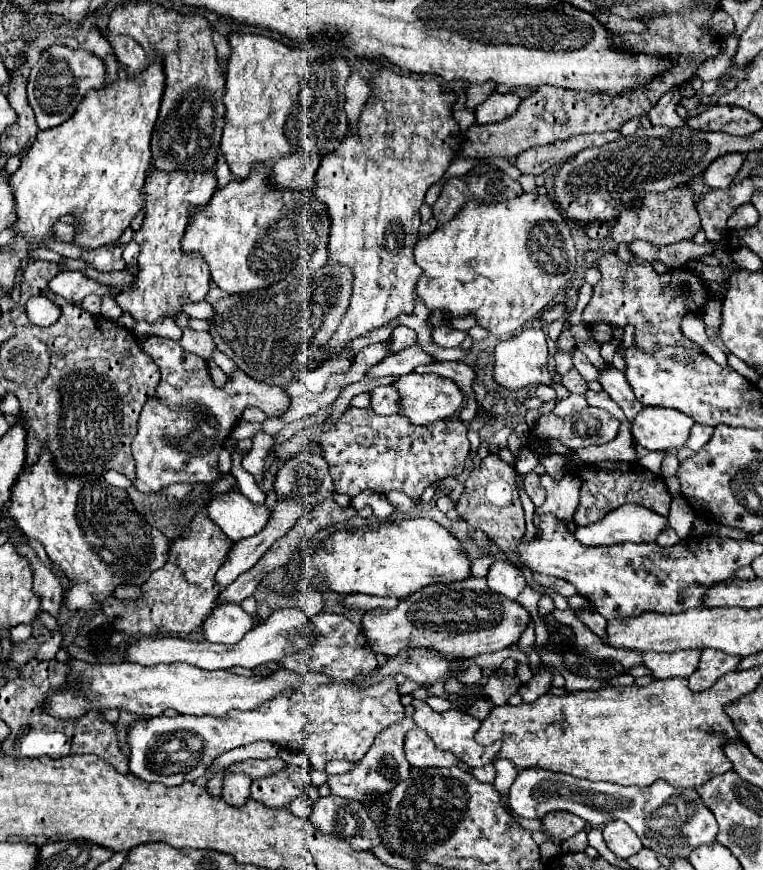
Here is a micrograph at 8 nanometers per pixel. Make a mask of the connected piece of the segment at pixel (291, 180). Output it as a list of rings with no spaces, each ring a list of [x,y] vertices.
[[[303,152],[283,156],[271,168],[271,182],[277,188],[293,188],[293,190],[313,188],[319,162],[321,156],[317,152],[305,152],[305,168],[303,168]]]

